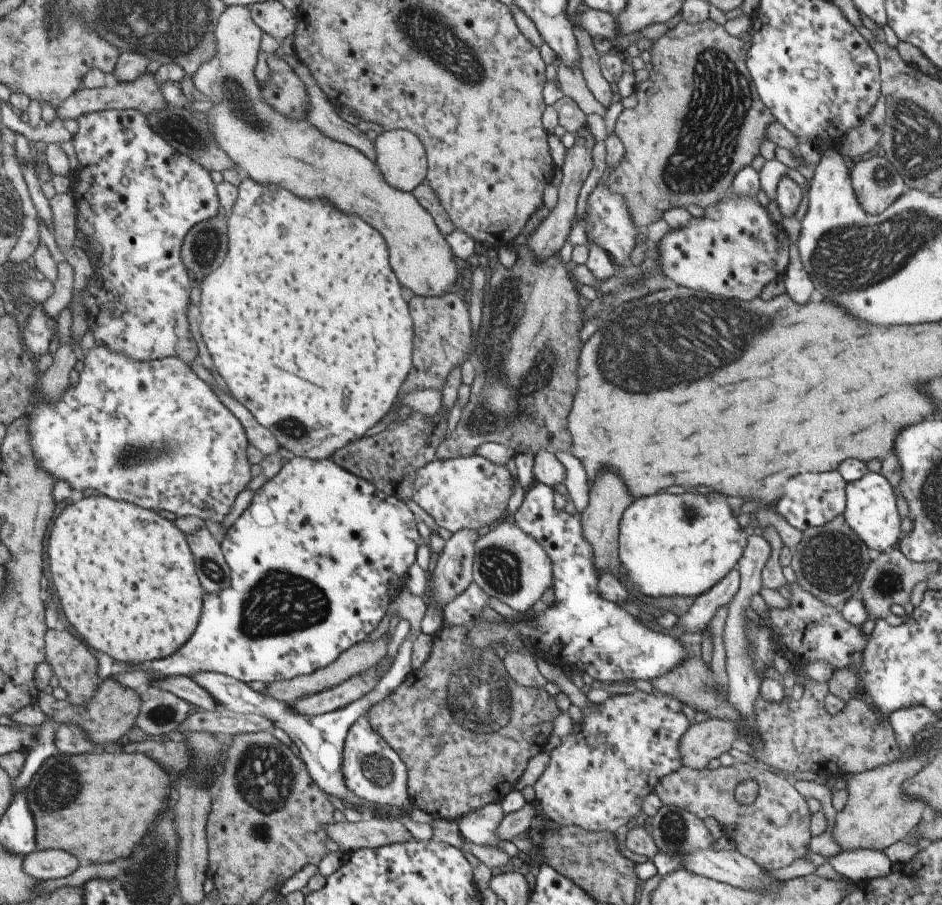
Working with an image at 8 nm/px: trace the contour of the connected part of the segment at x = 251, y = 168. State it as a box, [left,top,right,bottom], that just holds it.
[189,5,459,298]

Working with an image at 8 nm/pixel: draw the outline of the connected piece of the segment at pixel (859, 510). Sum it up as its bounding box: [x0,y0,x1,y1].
[845,472,901,553]

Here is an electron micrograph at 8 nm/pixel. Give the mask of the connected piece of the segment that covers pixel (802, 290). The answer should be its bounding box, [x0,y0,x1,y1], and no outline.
[782,244,815,304]

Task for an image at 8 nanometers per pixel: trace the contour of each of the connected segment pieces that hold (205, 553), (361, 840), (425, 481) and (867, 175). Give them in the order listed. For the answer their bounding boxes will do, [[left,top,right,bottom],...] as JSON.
[[186,529,230,592],[326,817,413,855],[412,454,515,533],[849,155,908,215]]

